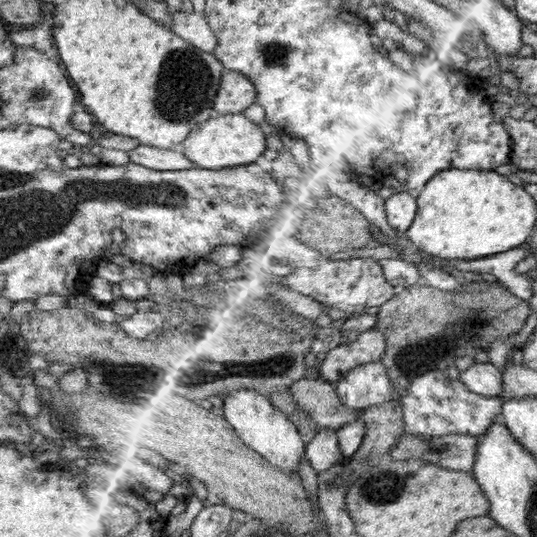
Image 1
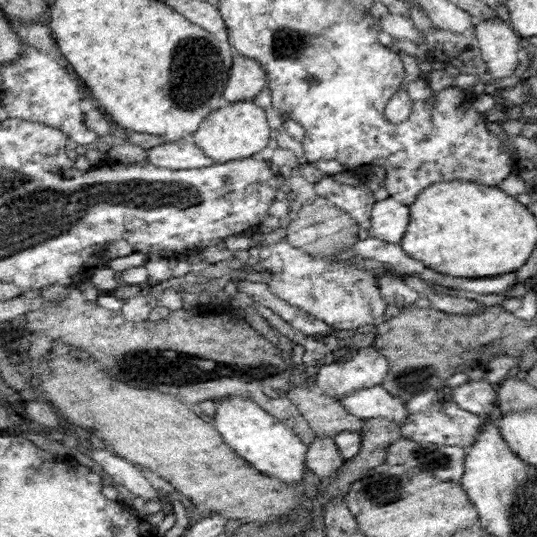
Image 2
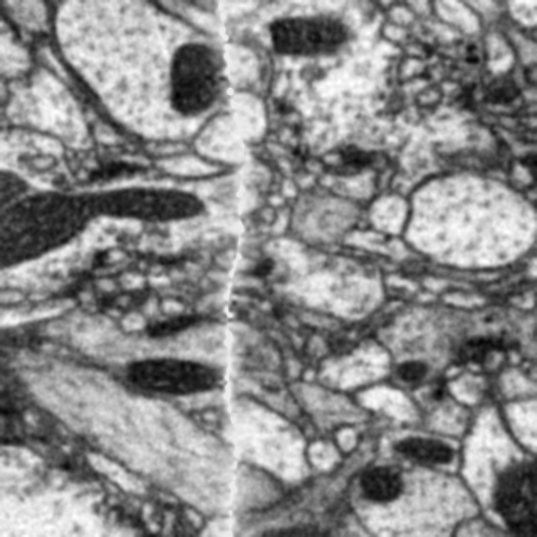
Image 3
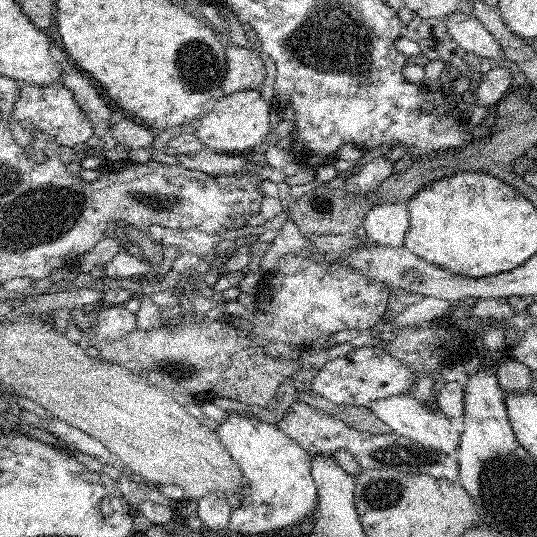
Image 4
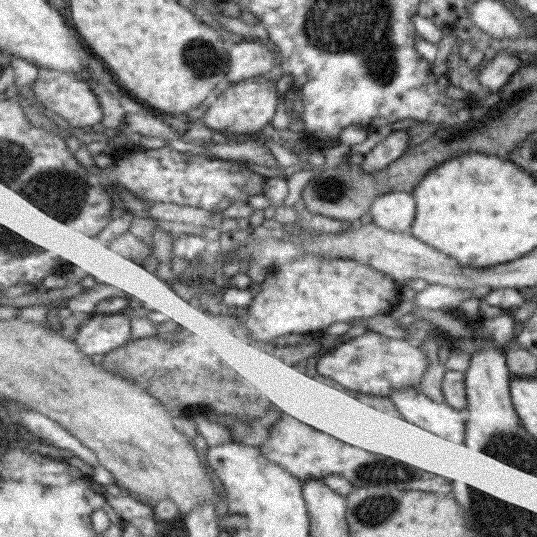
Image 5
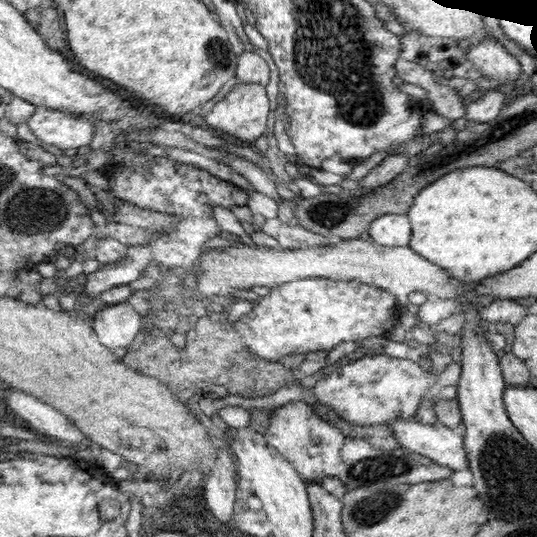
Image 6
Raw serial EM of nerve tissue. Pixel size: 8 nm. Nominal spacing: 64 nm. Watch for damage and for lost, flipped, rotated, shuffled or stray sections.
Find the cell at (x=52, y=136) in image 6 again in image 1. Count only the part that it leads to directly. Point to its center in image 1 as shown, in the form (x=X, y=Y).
(x=34, y=91)

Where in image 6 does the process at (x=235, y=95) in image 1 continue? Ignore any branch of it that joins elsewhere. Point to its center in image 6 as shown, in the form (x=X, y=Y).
(x=251, y=68)

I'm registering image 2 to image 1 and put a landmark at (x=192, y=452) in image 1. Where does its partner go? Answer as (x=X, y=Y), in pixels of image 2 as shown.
(x=179, y=464)

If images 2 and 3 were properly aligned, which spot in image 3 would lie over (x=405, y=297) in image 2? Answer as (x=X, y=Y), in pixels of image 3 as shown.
(x=405, y=289)

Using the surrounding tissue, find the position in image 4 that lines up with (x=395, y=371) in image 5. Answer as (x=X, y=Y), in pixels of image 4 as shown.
(x=388, y=386)

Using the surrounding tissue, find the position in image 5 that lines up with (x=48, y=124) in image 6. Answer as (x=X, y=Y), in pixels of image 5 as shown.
(x=61, y=96)

